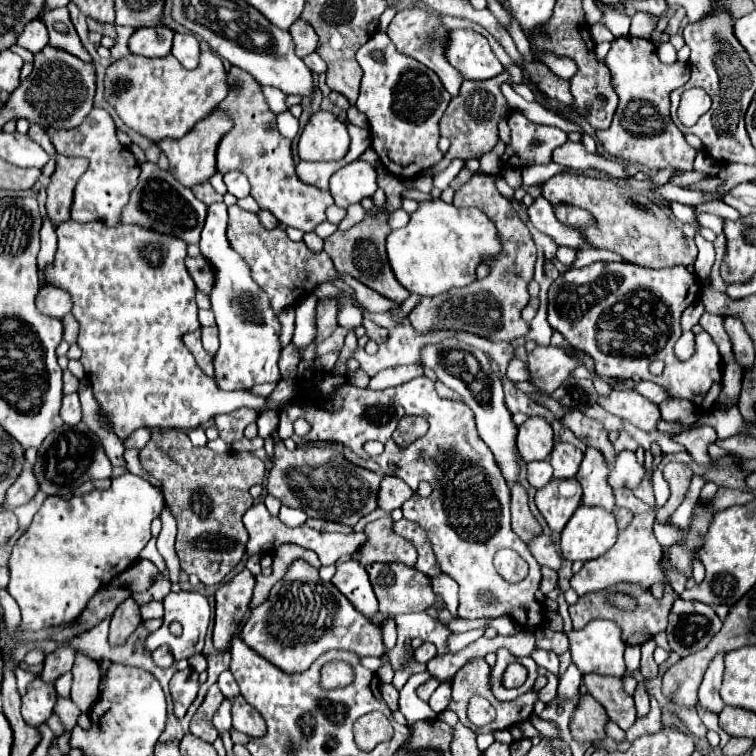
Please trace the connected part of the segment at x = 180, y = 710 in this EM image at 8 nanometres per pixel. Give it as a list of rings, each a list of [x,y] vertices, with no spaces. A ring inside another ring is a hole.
[[[190,667],[184,671],[178,671],[170,681],[170,693],[174,699],[176,717],[184,717],[186,709],[194,703],[198,693],[198,673]]]

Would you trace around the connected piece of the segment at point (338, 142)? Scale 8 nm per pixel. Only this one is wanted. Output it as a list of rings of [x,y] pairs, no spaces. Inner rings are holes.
[[[316,111],[300,135],[298,155],[306,161],[340,161],[348,147],[346,125],[330,111]]]

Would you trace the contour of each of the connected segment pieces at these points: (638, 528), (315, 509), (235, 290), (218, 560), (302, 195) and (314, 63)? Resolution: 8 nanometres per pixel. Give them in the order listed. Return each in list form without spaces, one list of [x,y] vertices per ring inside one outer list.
[[[657,456],[653,461],[654,474],[652,475],[652,483],[654,483],[654,497],[656,497],[654,509],[650,509],[646,513],[640,513],[640,515],[634,515],[634,519],[628,523],[628,527],[620,531],[618,541],[614,543],[614,547],[608,553],[604,553],[598,559],[586,561],[584,567],[578,573],[572,575],[570,585],[580,597],[586,595],[586,593],[592,593],[592,591],[602,591],[602,589],[614,587],[618,583],[632,583],[632,585],[642,585],[642,589],[650,589],[652,583],[664,581],[662,579],[662,571],[658,569],[658,561],[660,561],[660,551],[662,549],[660,549],[660,543],[656,541],[654,531],[652,531],[652,525],[654,525],[654,519],[656,519],[656,509],[662,507],[670,497],[668,483],[664,481],[662,471],[657,469],[661,460],[662,457]]]
[[[278,443],[274,445],[272,471],[276,471],[276,475],[272,473],[268,477],[268,493],[288,507],[304,509],[308,517],[354,527],[364,515],[372,513],[378,507],[382,477],[374,471],[352,465],[334,443],[326,443],[322,447],[296,447],[294,451],[288,451],[284,443]]]
[[[224,203],[208,207],[206,225],[202,229],[200,253],[214,267],[214,285],[208,293],[210,307],[216,315],[220,347],[214,355],[214,381],[222,391],[252,389],[258,383],[280,379],[278,357],[282,345],[278,341],[278,315],[270,307],[270,297],[250,277],[250,267],[232,251],[226,239],[228,211]]]
[[[180,429],[154,431],[152,439],[140,451],[140,461],[148,473],[152,473],[156,479],[164,483],[166,505],[170,507],[170,511],[178,521],[176,553],[180,559],[180,567],[188,575],[196,575],[204,585],[220,583],[240,563],[240,559],[246,553],[248,531],[244,529],[242,515],[252,507],[254,501],[248,489],[256,483],[262,483],[264,479],[264,461],[254,453],[238,453],[238,451],[214,453],[207,446],[194,447],[188,435]]]
[[[232,67],[228,71],[228,83],[230,93],[220,103],[220,109],[230,115],[234,127],[218,143],[216,151],[218,173],[222,175],[226,171],[244,173],[252,185],[252,197],[256,199],[260,209],[274,213],[278,223],[286,227],[314,231],[316,225],[326,221],[326,207],[332,205],[330,191],[310,187],[298,179],[292,157],[292,141],[280,135],[276,127],[276,115],[270,111],[266,97],[262,95],[260,83],[238,67]]]
[[[310,53],[310,55],[306,55],[304,57],[304,63],[308,65],[308,69],[312,71],[312,73],[326,73],[326,63],[322,61],[322,57],[318,55],[318,53]]]

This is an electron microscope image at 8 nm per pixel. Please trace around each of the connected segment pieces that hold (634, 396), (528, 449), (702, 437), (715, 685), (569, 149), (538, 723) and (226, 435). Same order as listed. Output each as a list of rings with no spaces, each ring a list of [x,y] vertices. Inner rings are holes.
[[[610,391],[610,395],[602,397],[598,395],[598,405],[606,409],[608,413],[630,421],[632,425],[644,429],[644,431],[654,431],[656,423],[660,421],[660,409],[658,405],[650,403],[642,395],[634,391]]]
[[[528,417],[518,427],[518,453],[526,463],[548,459],[552,447],[554,447],[554,433],[550,423],[546,423],[546,419]]]
[[[710,425],[692,427],[692,429],[688,429],[688,431],[680,433],[680,435],[676,435],[676,441],[678,441],[680,445],[684,443],[684,447],[686,447],[686,443],[688,443],[686,449],[690,451],[690,455],[694,457],[696,463],[706,465],[706,467],[712,465],[712,459],[710,459],[710,455],[708,455],[706,449],[708,449],[710,443],[716,441],[716,429],[714,429],[714,427],[710,427]]]
[[[718,653],[708,671],[704,673],[704,679],[702,679],[702,685],[700,685],[700,691],[698,691],[698,699],[700,699],[700,705],[714,711],[714,713],[720,713],[724,703],[720,699],[720,685],[722,685],[722,673],[724,673],[724,653]]]
[[[566,141],[562,147],[556,147],[552,153],[552,161],[566,167],[566,169],[576,169],[576,171],[598,169],[598,171],[605,171],[612,177],[631,178],[625,171],[623,162],[604,159],[597,153],[588,153],[582,143]]]
[[[534,715],[534,717],[530,719],[530,723],[532,723],[542,735],[546,735],[546,737],[558,737],[558,727],[556,727],[556,723],[548,723],[548,721],[540,719],[538,715]]]
[[[238,409],[232,413],[224,413],[216,417],[216,427],[220,429],[220,437],[226,443],[234,443],[238,439],[244,437],[244,429],[246,425],[254,423],[258,419],[258,411],[254,409]]]

